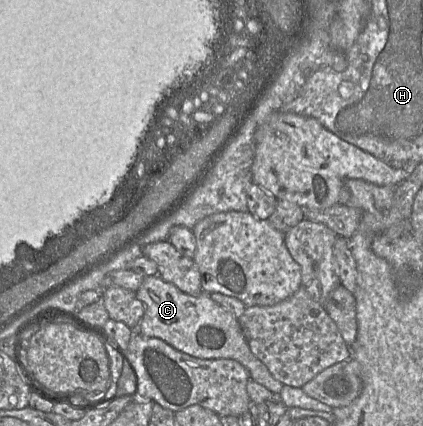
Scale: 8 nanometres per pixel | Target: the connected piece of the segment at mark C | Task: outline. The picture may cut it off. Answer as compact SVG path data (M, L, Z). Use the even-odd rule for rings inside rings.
M155 275L145 277L141 286L136 291L136 295L145 305L145 313L138 324L137 332L144 336L160 338L175 349L197 358L227 358L236 360L248 370L252 380L265 386L274 394L281 392L283 383L275 379L265 364L253 354L243 335L238 318L232 312L215 302L209 293L202 291L199 295L190 295L181 291L174 284Z

